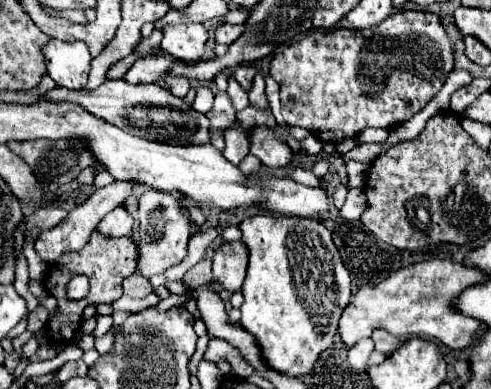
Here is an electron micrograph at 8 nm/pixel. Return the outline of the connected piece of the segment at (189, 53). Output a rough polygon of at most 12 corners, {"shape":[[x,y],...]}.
{"shape":[[166,25],[160,47],[180,61],[200,61],[208,31]]}

